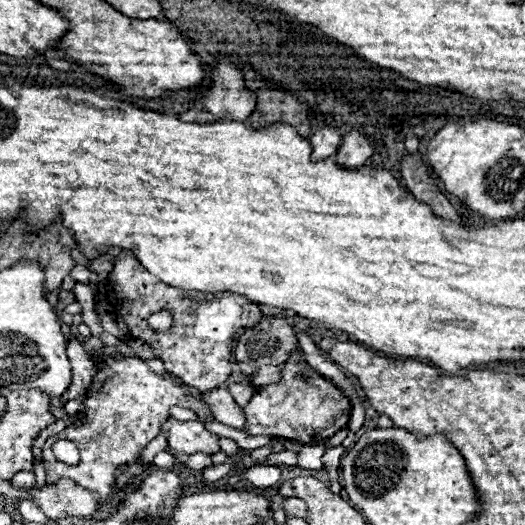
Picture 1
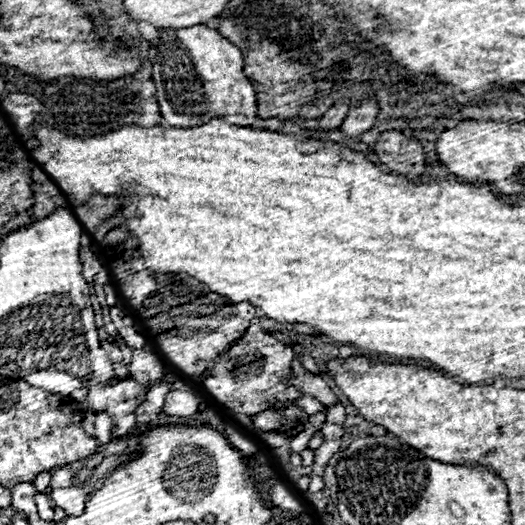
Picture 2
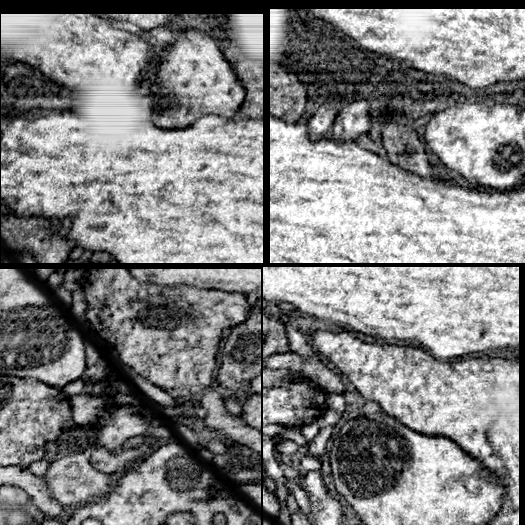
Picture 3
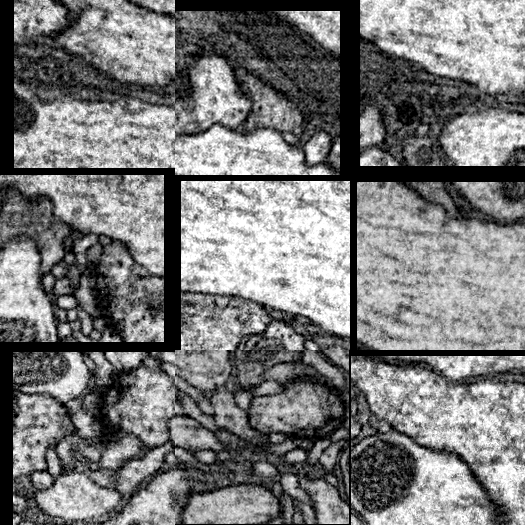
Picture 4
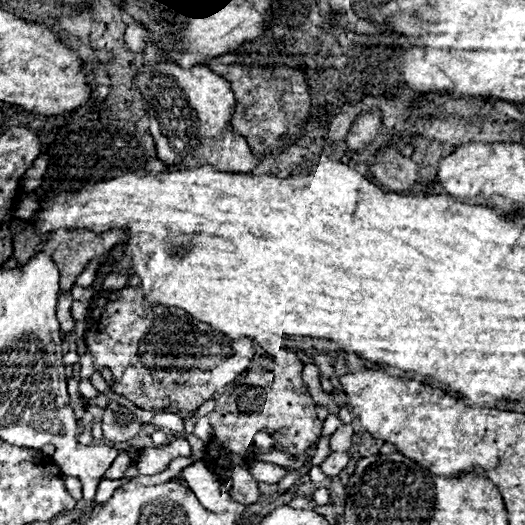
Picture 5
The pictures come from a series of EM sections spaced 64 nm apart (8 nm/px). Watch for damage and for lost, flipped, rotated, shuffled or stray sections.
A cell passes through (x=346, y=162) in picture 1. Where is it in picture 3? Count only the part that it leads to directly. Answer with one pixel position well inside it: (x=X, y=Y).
(x=354, y=121)

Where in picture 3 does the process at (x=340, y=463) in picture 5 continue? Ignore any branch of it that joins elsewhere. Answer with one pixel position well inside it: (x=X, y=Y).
(x=317, y=448)

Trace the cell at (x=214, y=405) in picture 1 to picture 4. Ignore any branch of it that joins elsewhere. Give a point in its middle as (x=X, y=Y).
(x=228, y=416)

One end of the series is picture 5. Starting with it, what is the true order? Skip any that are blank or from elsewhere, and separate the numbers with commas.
5, 2, 3, 4, 1

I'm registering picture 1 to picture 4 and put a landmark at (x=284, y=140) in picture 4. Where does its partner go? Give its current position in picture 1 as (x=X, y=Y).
(x=294, y=130)

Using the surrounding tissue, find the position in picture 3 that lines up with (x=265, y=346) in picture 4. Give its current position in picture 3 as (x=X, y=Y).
(x=245, y=337)

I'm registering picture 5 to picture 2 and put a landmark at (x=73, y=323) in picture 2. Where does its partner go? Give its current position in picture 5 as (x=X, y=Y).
(x=41, y=382)

